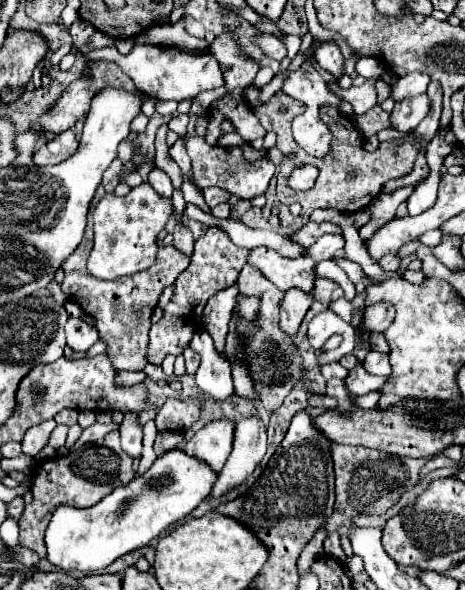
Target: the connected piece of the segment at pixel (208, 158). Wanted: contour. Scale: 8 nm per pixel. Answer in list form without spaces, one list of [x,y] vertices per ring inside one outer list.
[[[190,138],[186,142],[186,150],[188,150],[188,156],[192,160],[194,184],[200,190],[204,190],[208,186],[218,186],[218,188],[224,188],[224,190],[236,194],[242,200],[250,200],[254,196],[264,194],[266,188],[268,188],[268,182],[270,182],[270,178],[274,176],[274,170],[276,170],[276,166],[266,156],[262,156],[260,160],[248,162],[244,158],[242,146],[218,148],[218,146],[210,146],[206,142],[206,138]]]

